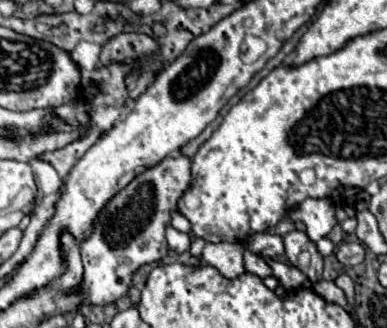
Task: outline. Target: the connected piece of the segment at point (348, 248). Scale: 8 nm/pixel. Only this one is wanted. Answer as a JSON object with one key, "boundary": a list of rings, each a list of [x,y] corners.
{"boundary":[[[344,242],[338,246],[336,250],[336,258],[344,264],[344,266],[356,266],[364,260],[364,246],[358,242]]]}

